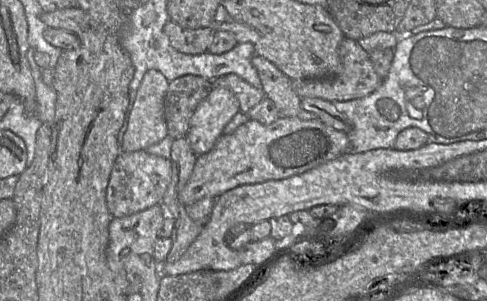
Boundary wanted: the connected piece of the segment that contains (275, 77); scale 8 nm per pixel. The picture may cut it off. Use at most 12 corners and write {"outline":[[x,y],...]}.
{"outline":[[254,55],[265,97],[279,118],[319,119],[302,108],[292,80],[272,62]]}

